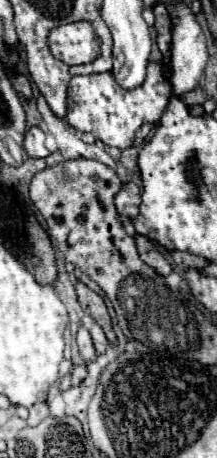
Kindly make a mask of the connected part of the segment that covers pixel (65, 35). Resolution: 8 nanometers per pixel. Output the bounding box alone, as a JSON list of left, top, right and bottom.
[49,22,99,64]

